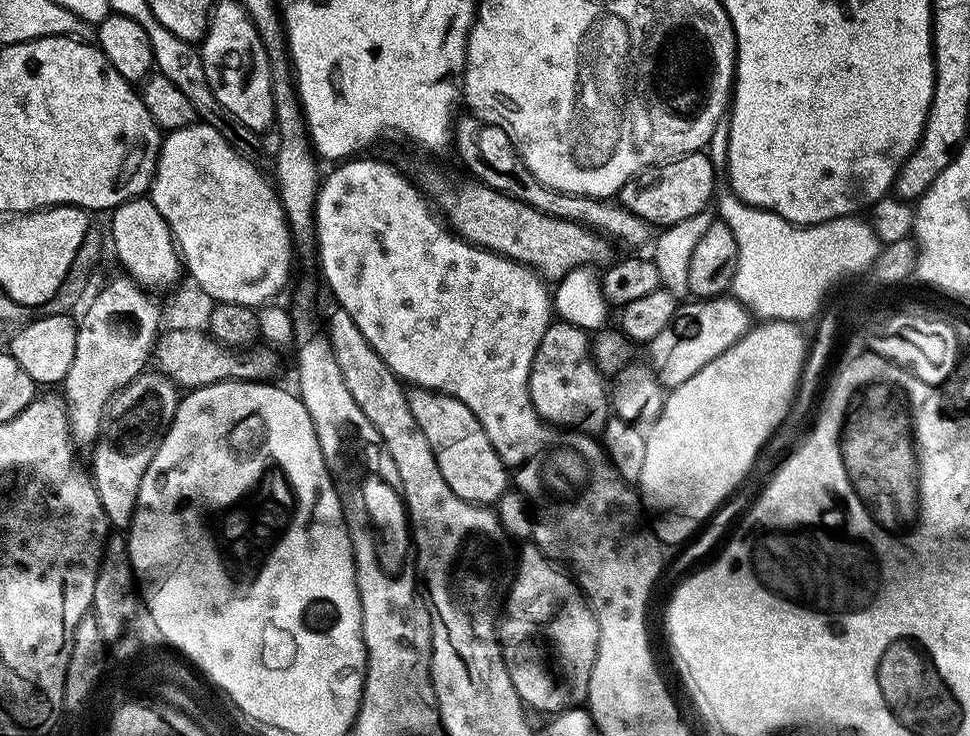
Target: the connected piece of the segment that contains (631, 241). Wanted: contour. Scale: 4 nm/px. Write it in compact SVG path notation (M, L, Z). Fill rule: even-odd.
M471 114L462 116L454 124L454 148L456 144L456 152L460 155L461 162L476 175L473 177L479 183L490 186L526 206L534 206L534 210L542 210L542 214L550 214L554 218L562 218L581 224L584 228L591 228L593 232L599 232L601 236L608 237L609 241L617 245L625 244L628 250L643 249L640 247L648 240L650 225L642 218L638 218L638 214L634 214L612 198L575 196L538 182L538 178L530 174L526 162L516 151L506 130L502 130L497 124L485 124Z

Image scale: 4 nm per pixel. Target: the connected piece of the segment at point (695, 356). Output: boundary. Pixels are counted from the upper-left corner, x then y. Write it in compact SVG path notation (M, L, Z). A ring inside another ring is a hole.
M733 298L693 299L691 303L677 311L674 326L665 328L646 344L651 371L668 390L682 386L686 378L694 378L706 362L718 358L718 354L734 346L734 342L741 340L754 324L748 309Z

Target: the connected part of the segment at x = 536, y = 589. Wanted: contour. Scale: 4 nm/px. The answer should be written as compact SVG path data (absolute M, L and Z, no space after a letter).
M528 542L520 552L520 561L517 564L515 561L512 587L508 590L498 620L498 639L500 651L504 653L504 665L514 682L514 690L518 690L521 701L529 709L537 708L540 712L555 714L587 701L588 683L600 641L596 613L588 605L588 598L580 591L575 579L545 556L535 543Z

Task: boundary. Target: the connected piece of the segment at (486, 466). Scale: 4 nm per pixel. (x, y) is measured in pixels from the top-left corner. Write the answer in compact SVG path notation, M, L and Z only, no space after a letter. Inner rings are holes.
M409 387L406 392L408 412L414 414L414 422L426 434L430 450L446 478L446 486L471 504L492 506L510 488L510 472L504 467L504 460L494 450L490 438L482 430L482 422L474 418L467 406L458 402L458 398L441 392L432 392L428 388Z

